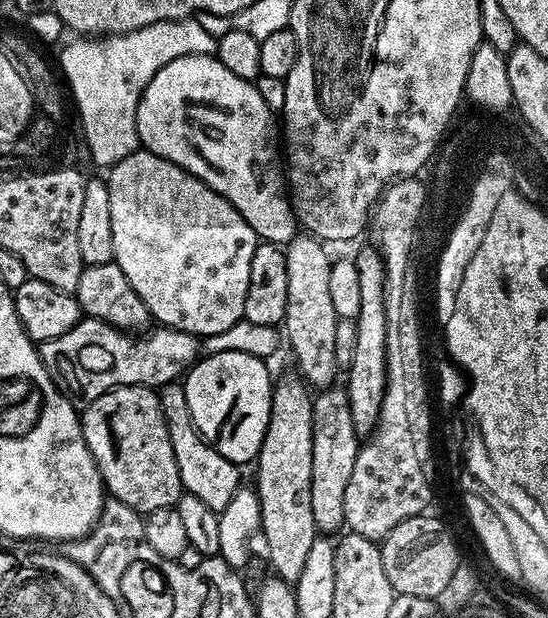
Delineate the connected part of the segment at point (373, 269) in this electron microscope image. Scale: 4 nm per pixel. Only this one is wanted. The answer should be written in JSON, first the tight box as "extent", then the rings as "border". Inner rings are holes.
{"extent":[344,247,388,435],"border":[[[370,247],[370,249],[362,249],[358,253],[358,257],[353,258],[354,266],[358,272],[358,286],[360,287],[360,315],[357,317],[358,330],[356,331],[356,355],[352,355],[352,363],[348,370],[350,378],[344,382],[344,388],[348,399],[350,400],[350,414],[352,415],[352,423],[354,424],[354,432],[359,435],[369,435],[374,432],[374,428],[378,425],[378,416],[382,410],[383,401],[388,397],[388,385],[386,389],[386,369],[388,370],[388,334],[386,331],[386,266],[382,264],[382,254],[378,252],[377,248]]]}

